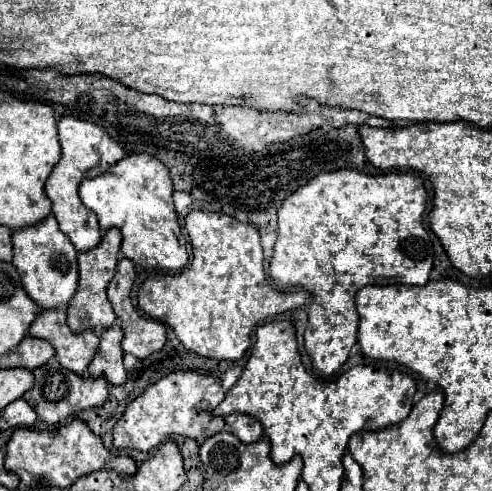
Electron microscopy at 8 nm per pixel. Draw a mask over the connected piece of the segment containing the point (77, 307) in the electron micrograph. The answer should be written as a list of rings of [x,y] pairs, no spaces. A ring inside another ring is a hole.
[[[109,228],[103,232],[101,242],[97,248],[81,252],[79,254],[79,280],[77,280],[77,290],[73,298],[69,300],[67,306],[67,326],[73,332],[83,332],[83,330],[97,330],[109,328],[115,322],[115,312],[111,308],[111,302],[107,300],[107,284],[113,278],[113,272],[117,268],[117,258],[119,258],[119,248],[121,248],[121,232],[117,228]]]

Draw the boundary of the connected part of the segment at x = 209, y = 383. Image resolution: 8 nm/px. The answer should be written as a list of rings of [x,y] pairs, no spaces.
[[[179,370],[163,376],[153,386],[149,386],[141,396],[137,396],[127,408],[125,414],[113,426],[113,446],[115,448],[135,448],[141,452],[149,452],[159,446],[173,434],[189,436],[203,444],[209,436],[217,432],[231,432],[241,442],[257,442],[263,436],[263,426],[257,418],[249,414],[231,414],[231,416],[215,416],[215,406],[223,400],[221,380],[209,374],[199,374],[193,370]]]

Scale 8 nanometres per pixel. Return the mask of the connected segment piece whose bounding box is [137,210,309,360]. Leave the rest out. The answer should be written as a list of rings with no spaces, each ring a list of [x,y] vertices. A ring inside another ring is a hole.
[[[193,210],[185,216],[185,230],[191,236],[191,262],[177,274],[153,274],[149,276],[139,292],[137,302],[143,312],[151,318],[165,322],[173,328],[177,338],[187,350],[193,350],[207,358],[217,360],[239,360],[251,346],[251,332],[257,324],[275,318],[287,310],[295,310],[305,304],[309,294],[305,290],[279,292],[267,284],[263,270],[263,248],[259,242],[259,232],[251,224],[241,224],[239,220],[207,210]]]

